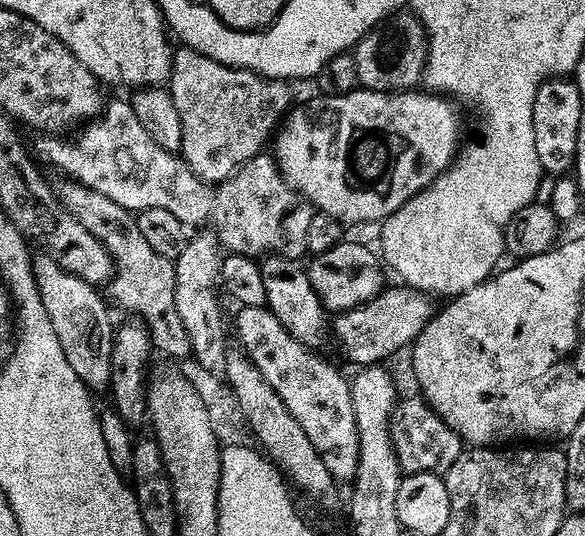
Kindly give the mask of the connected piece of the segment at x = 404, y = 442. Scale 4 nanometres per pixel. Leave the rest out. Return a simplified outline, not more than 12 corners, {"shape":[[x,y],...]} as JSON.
{"shape":[[423,399],[391,416],[400,473],[446,477],[463,440]]}

